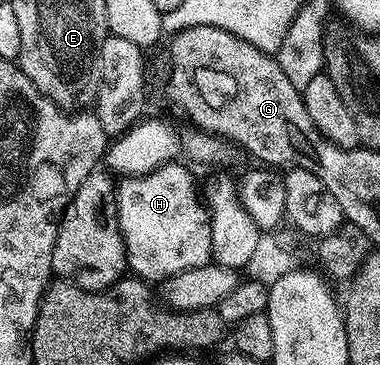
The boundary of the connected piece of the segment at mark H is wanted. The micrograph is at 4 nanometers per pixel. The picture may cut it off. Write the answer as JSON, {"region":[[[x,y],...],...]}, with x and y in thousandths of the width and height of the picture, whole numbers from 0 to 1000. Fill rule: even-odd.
{"region":[[[453,441],[437,447],[437,452],[432,455],[413,455],[411,463],[389,471],[387,477],[358,477],[350,482],[324,485],[305,510],[305,529],[311,537],[311,611],[316,614],[321,655],[326,658],[326,668],[332,671],[332,723],[345,742],[355,740],[355,745],[363,748],[368,759],[387,762],[387,767],[374,764],[382,767],[387,775],[408,773],[408,778],[424,778],[434,773],[437,764],[450,762],[453,756],[463,756],[466,751],[471,751],[474,745],[484,745],[495,734],[526,734],[526,712],[537,707],[537,674],[521,674],[521,668],[516,668],[516,674],[484,674],[484,668],[479,668],[479,658],[489,658],[489,652],[495,652],[495,658],[526,658],[526,652],[537,658],[532,625],[526,625],[521,636],[516,636],[516,630],[505,630],[505,636],[495,630],[489,641],[484,641],[484,636],[468,636],[468,630],[474,630],[474,614],[468,614],[468,603],[474,603],[474,570],[479,570],[479,564],[474,564],[474,553],[511,553],[511,542],[526,529],[526,512],[521,512],[518,504],[511,501],[511,488],[505,479],[500,479],[497,460],[503,463],[503,458],[497,452],[489,452],[492,458],[468,452],[471,447],[466,441]]]}

